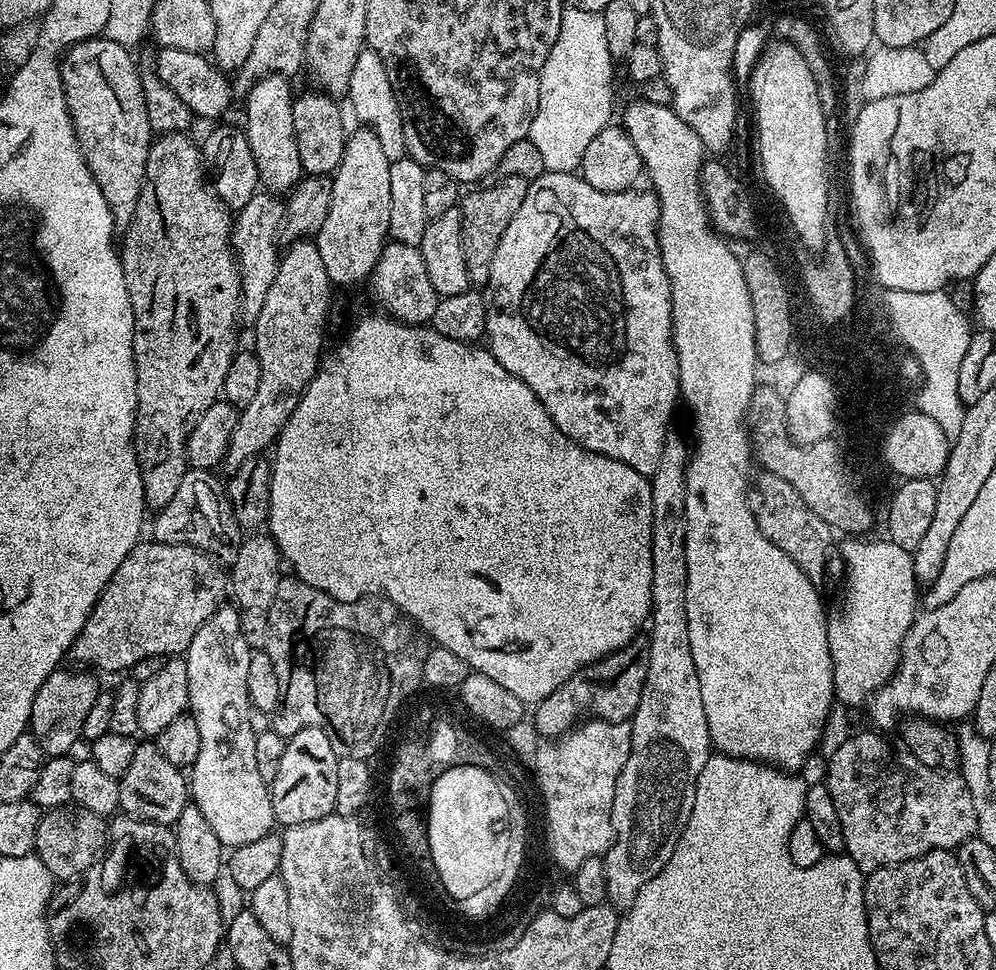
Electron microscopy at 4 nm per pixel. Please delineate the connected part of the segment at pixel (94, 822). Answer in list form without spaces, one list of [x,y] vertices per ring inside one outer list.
[[[79,806],[68,812],[67,807],[45,811],[40,818],[34,854],[57,881],[83,877],[93,864],[101,859],[110,840],[105,817]]]

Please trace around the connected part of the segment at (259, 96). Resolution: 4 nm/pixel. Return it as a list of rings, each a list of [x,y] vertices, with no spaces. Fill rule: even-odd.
[[[270,75],[257,80],[256,84],[243,97],[244,124],[242,131],[250,142],[254,154],[254,166],[258,166],[261,185],[273,194],[287,194],[305,175],[302,162],[298,158],[298,142],[294,134],[294,114],[292,102],[294,91],[289,77]]]

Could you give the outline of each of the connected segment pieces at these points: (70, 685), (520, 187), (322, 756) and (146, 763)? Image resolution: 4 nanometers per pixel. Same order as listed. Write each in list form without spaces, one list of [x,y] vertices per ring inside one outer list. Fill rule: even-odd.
[[[57,670],[42,682],[38,694],[34,694],[30,734],[40,743],[45,757],[67,756],[71,748],[82,740],[82,722],[86,722],[86,714],[90,706],[100,697],[102,685],[88,672],[64,672]]]
[[[515,176],[514,178],[502,178],[500,184],[489,188],[477,187],[461,199],[458,207],[460,221],[462,222],[462,250],[466,258],[466,270],[469,281],[473,285],[483,286],[490,278],[490,262],[494,262],[494,250],[498,248],[498,242],[510,226],[510,218],[518,214],[518,206],[522,206],[522,198],[526,198],[526,190],[529,181]]]
[[[303,728],[298,734],[287,737],[282,754],[282,762],[278,766],[278,774],[270,781],[272,809],[276,815],[275,823],[280,826],[305,824],[321,820],[333,815],[338,798],[338,757],[334,746],[330,746],[330,738],[317,728]]]
[[[154,742],[137,743],[134,758],[119,782],[120,812],[138,820],[149,820],[151,824],[175,825],[178,814],[182,814],[184,807],[190,803],[190,784],[185,773],[178,766],[174,766],[174,762],[169,762]]]

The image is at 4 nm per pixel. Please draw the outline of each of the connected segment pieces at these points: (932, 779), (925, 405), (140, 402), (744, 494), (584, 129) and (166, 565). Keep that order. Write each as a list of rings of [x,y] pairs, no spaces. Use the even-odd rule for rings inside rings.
[[[876,730],[872,732],[860,732],[857,736],[848,736],[832,752],[832,757],[828,760],[828,777],[826,783],[830,790],[830,798],[834,798],[834,806],[838,810],[838,819],[842,821],[842,834],[844,835],[844,852],[858,865],[861,872],[867,874],[885,868],[891,864],[901,864],[907,860],[913,860],[919,856],[924,856],[928,852],[933,852],[935,848],[947,848],[955,850],[960,847],[960,843],[969,840],[976,835],[976,815],[974,814],[974,798],[970,798],[970,790],[966,790],[966,782],[956,772],[939,772],[914,758],[907,750],[895,748],[888,740],[883,740],[881,733]]]
[[[885,289],[880,302],[890,307],[894,328],[900,336],[920,354],[926,366],[927,379],[919,387],[917,409],[933,418],[943,433],[950,440],[956,439],[962,428],[965,417],[965,405],[958,398],[959,367],[962,366],[963,355],[970,346],[970,338],[974,331],[970,326],[969,315],[958,309],[951,295],[940,289],[938,291],[904,291]],[[896,310],[896,312],[894,312]]]
[[[166,132],[157,135],[148,150],[148,161],[144,171],[144,185],[138,194],[134,206],[134,214],[128,219],[123,229],[124,241],[119,241],[118,255],[120,265],[126,278],[126,294],[130,294],[130,306],[134,310],[134,342],[132,343],[132,357],[136,367],[136,430],[134,433],[134,447],[136,461],[140,467],[144,503],[149,509],[159,510],[174,498],[178,485],[182,483],[188,468],[188,436],[194,430],[198,418],[211,404],[215,404],[224,391],[226,370],[230,370],[230,362],[236,357],[236,316],[242,312],[242,281],[240,270],[236,267],[236,257],[232,254],[232,221],[233,213],[221,202],[219,196],[206,183],[206,172],[202,167],[202,152],[191,140],[191,135],[183,132]]]
[[[635,102],[624,112],[624,121],[622,127],[628,136],[634,142],[634,146],[638,146],[638,154],[644,163],[644,172],[646,176],[652,179],[651,187],[654,189],[657,196],[660,198],[660,227],[658,229],[660,234],[660,253],[662,254],[662,266],[666,266],[666,274],[668,281],[672,287],[672,341],[676,347],[676,357],[678,358],[678,370],[680,371],[680,394],[683,403],[688,403],[688,408],[692,411],[692,428],[696,431],[696,444],[694,440],[694,447],[690,452],[690,459],[688,461],[688,473],[686,474],[686,510],[684,511],[684,521],[686,522],[686,622],[690,630],[690,654],[694,654],[694,666],[698,674],[698,686],[702,690],[702,710],[706,710],[706,722],[710,730],[710,738],[712,739],[712,747],[717,753],[725,756],[734,756],[738,760],[754,760],[762,764],[767,764],[777,770],[800,770],[800,767],[808,760],[808,755],[816,748],[816,743],[820,740],[820,735],[824,732],[824,727],[828,724],[828,715],[832,712],[832,704],[834,705],[834,695],[832,687],[832,662],[830,656],[830,646],[827,644],[827,626],[828,616],[824,612],[824,604],[820,601],[820,596],[816,593],[817,585],[810,578],[806,578],[806,574],[802,574],[800,567],[792,561],[782,550],[778,550],[778,546],[774,546],[774,542],[770,542],[762,534],[762,530],[758,530],[754,514],[748,505],[748,493],[750,491],[750,476],[748,480],[748,467],[754,464],[754,447],[752,445],[752,438],[748,435],[748,407],[750,406],[750,398],[754,394],[758,383],[756,377],[756,368],[758,369],[758,345],[756,343],[756,327],[754,326],[754,310],[750,306],[750,294],[746,290],[746,278],[742,274],[742,260],[738,255],[735,256],[730,249],[727,248],[725,241],[721,239],[715,228],[712,227],[708,219],[708,209],[704,206],[704,194],[700,191],[700,170],[704,166],[706,159],[706,149],[702,141],[698,138],[698,134],[694,134],[694,130],[690,130],[690,126],[686,126],[686,122],[682,122],[682,118],[678,118],[678,114],[673,112],[669,106],[658,106],[657,104],[645,104],[643,102]]]
[[[565,8],[562,14],[562,26],[558,30],[558,42],[550,50],[546,58],[546,66],[542,66],[540,75],[540,97],[538,98],[538,110],[534,114],[534,122],[528,131],[528,139],[538,146],[538,151],[542,153],[542,162],[545,169],[549,172],[576,172],[582,162],[582,154],[586,154],[586,146],[590,146],[590,141],[603,130],[609,127],[612,116],[612,64],[614,57],[604,43],[604,17],[601,13],[591,12],[590,10],[578,10],[577,8]]]
[[[151,543],[136,544],[122,558],[122,566],[114,570],[114,578],[102,590],[78,634],[75,655],[93,664],[88,665],[93,669],[123,673],[147,655],[179,657],[187,653],[194,634],[225,603],[226,572],[213,557],[185,544]]]

